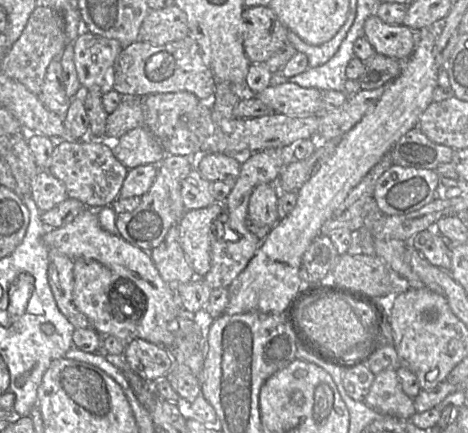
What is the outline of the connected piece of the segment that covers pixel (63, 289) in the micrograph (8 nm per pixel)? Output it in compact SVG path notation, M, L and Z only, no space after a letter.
M49 249L48 281L59 310L76 329L90 328L86 316L78 310L73 300L73 259L56 250Z

